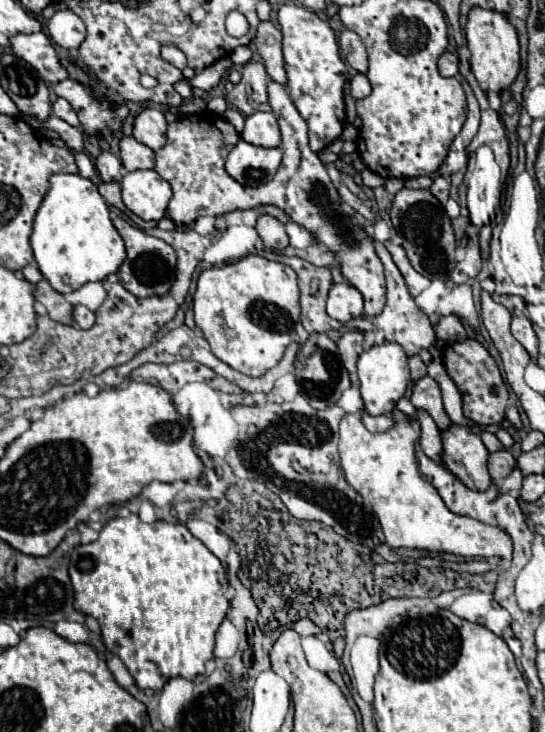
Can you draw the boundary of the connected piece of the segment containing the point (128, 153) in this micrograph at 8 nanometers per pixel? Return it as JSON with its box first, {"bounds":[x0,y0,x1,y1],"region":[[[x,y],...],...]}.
{"bounds":[119,137,155,171],"region":[[[123,137],[119,141],[119,157],[127,171],[135,171],[135,169],[153,169],[155,153],[143,143],[135,141],[133,137]]]}

